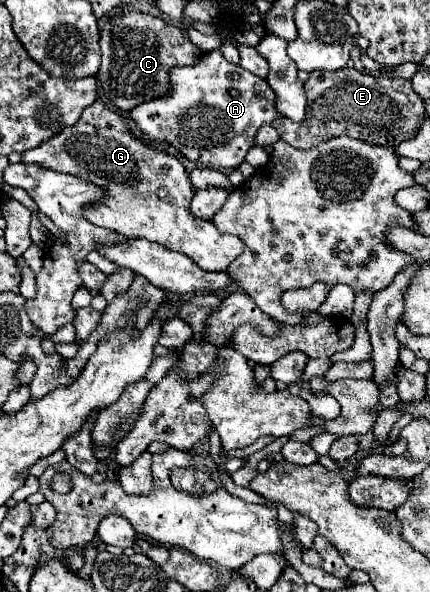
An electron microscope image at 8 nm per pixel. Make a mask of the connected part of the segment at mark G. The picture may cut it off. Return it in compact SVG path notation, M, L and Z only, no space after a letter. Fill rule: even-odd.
M101 98L83 110L77 124L63 128L51 140L39 144L39 148L23 152L21 162L95 182L95 186L105 190L105 196L101 202L83 210L87 220L127 238L147 238L167 250L181 252L201 270L221 272L243 252L243 242L237 236L221 234L211 220L191 216L189 202L193 198L193 184L179 158L157 144L147 146L135 138L125 118Z

